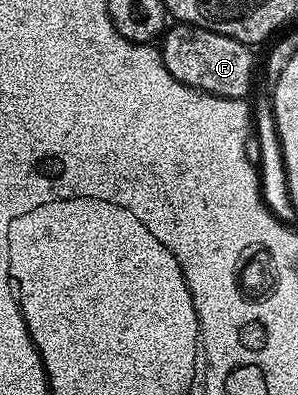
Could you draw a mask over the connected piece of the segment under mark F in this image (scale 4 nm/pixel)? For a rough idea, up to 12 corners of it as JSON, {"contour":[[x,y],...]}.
{"contour":[[174,23],[160,41],[180,83],[247,96],[251,46]]}

